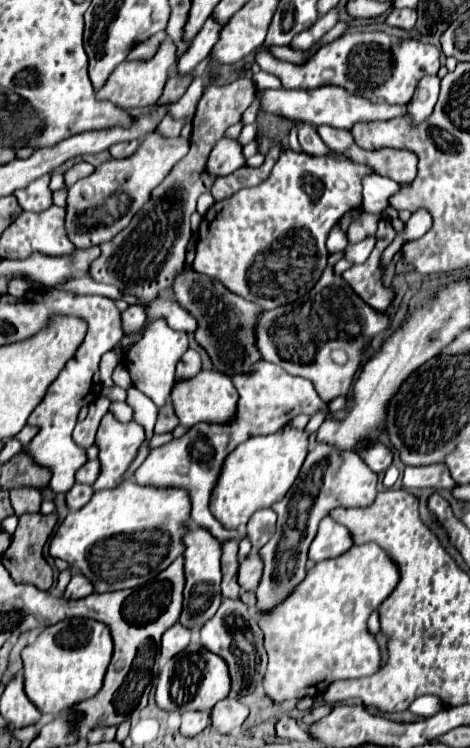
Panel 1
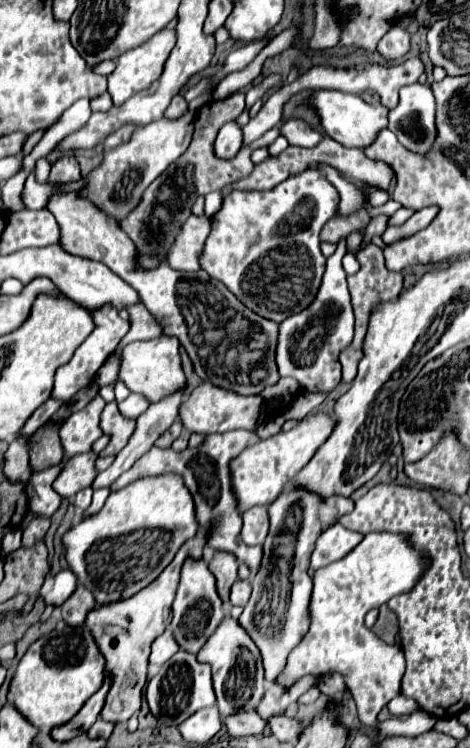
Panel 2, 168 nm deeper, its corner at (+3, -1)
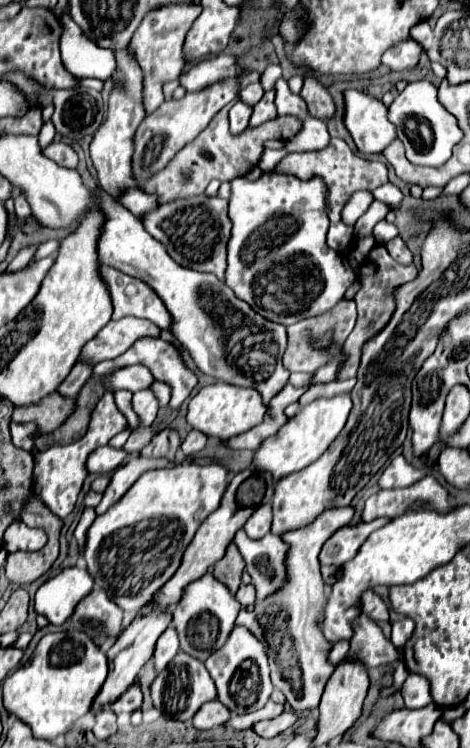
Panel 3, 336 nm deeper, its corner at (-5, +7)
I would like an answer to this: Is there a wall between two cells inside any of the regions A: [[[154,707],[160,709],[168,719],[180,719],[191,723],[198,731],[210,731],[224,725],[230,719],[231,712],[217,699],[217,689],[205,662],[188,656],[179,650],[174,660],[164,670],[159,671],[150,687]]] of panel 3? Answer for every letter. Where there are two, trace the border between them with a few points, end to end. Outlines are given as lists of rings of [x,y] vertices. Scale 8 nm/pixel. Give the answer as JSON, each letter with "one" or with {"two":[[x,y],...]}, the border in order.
{"A":{"two":[[216,699],[207,701],[193,715],[191,723]]}}

